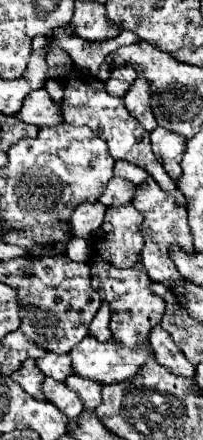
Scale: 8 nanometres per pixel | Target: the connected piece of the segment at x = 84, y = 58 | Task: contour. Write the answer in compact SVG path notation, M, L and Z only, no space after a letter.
M55 29L53 35L57 37L59 45L71 55L71 59L75 61L75 65L80 69L85 69L85 71L91 71L90 75L93 77L99 73L101 63L105 61L105 57L111 51L119 49L121 45L131 45L131 43L137 41L135 33L129 33L129 31L123 31L115 39L107 39L107 41L101 41L101 43L87 43L85 39L79 41L79 37L65 35L63 29Z

